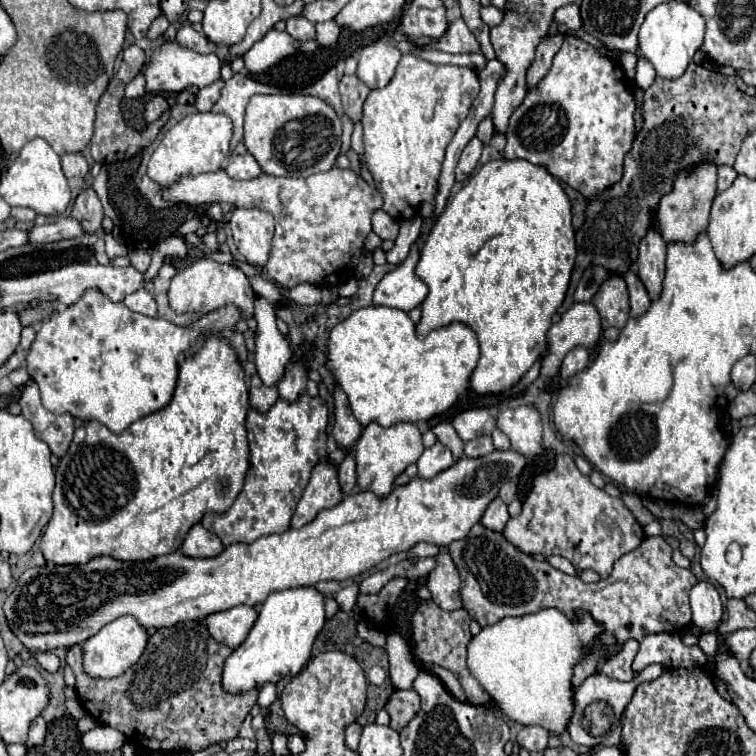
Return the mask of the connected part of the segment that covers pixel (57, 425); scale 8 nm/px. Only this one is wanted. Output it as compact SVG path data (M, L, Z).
M35 382L25 386L19 398L19 406L21 406L21 414L33 424L35 436L43 440L57 458L63 458L69 450L75 432L73 416L71 414L57 416L45 410L39 398L39 386Z

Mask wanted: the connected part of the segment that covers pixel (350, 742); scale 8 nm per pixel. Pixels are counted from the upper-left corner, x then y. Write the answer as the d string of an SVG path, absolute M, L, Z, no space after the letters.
M349 724L349 726L347 726L347 730L345 730L345 746L347 746L347 748L357 750L361 730L363 730L363 728L361 728L359 724Z

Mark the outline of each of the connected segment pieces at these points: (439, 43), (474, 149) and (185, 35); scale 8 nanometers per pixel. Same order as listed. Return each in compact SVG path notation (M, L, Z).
M461 18L449 22L447 32L439 40L431 40L429 46L437 48L441 52L451 52L451 54L479 52L479 44L477 44L475 36L469 32L469 28L465 26L465 22Z
M473 138L473 140L465 146L465 150L461 152L459 164L457 164L457 182L463 182L465 178L469 178L469 174L475 170L477 162L479 162L481 150L483 150L483 144L481 144L479 138Z
M185 24L185 26L179 28L175 40L177 40L181 46L191 48L191 50L195 50L195 52L199 52L199 54L211 54L211 52L213 52L213 46L209 44L209 40L207 40L203 34L199 34L199 32L197 32L193 26L189 26L189 24Z

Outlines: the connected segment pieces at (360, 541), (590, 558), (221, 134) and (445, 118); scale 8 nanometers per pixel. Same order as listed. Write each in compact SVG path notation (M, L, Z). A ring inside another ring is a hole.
M495 450L481 458L461 456L451 468L439 472L435 478L425 480L417 476L405 486L395 486L383 498L375 496L373 492L357 490L345 496L335 508L321 510L313 522L299 530L289 528L281 534L261 536L253 544L231 544L215 558L189 558L181 552L171 552L145 562L123 562L111 556L95 556L87 564L79 566L57 566L49 562L41 568L29 568L19 576L17 586L3 604L3 610L13 634L31 652L51 652L57 648L71 648L73 644L83 644L103 626L125 614L135 616L145 628L163 628L187 620L205 620L213 612L229 610L239 604L259 606L275 590L313 586L323 580L355 578L361 572L371 570L381 560L397 552L411 550L419 542L445 548L451 542L465 538L471 526L481 520L489 502L497 496L499 486L509 478L517 478L523 466L525 458L515 450Z
M557 454L557 464L535 476L533 488L523 500L523 510L517 518L509 518L503 536L521 552L525 554L543 554L543 556L563 556L567 558L579 572L581 570L595 570L601 578L611 574L611 568L615 560L619 560L623 554L635 550L645 534L641 526L637 524L635 516L629 512L629 508L623 504L621 498L609 496L605 490L591 484L589 476L583 476L573 458L569 454Z
M195 112L177 122L161 140L159 148L149 160L147 174L161 186L171 186L183 176L197 176L203 172L217 172L221 162L229 154L229 142L233 136L233 122L225 114Z
M403 54L395 70L393 80L385 88L371 90L363 108L363 142L365 164L373 174L375 186L383 196L383 210L395 220L411 218L423 200L435 198L437 178L445 148L457 132L461 120L467 118L475 96L479 96L479 78L469 68L459 66L435 66L415 54Z

